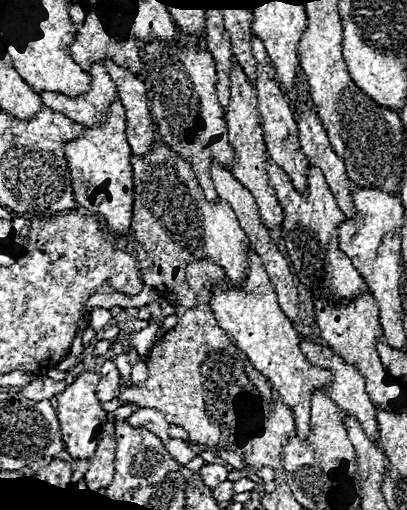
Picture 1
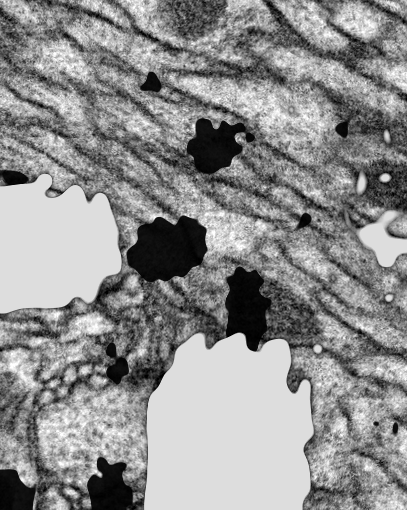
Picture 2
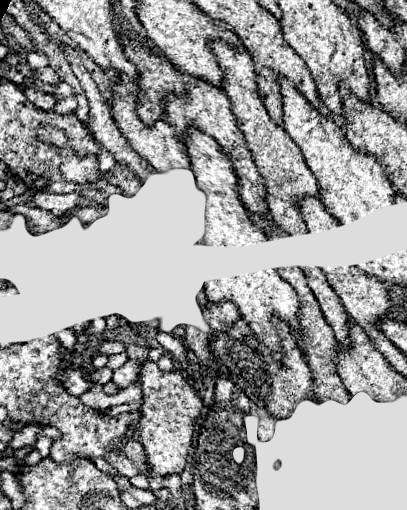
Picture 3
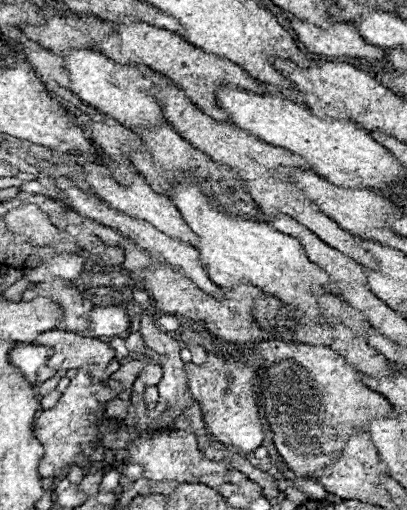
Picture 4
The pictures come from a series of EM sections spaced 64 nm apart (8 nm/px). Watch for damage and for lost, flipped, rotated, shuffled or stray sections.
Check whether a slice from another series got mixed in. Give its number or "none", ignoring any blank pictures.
none

